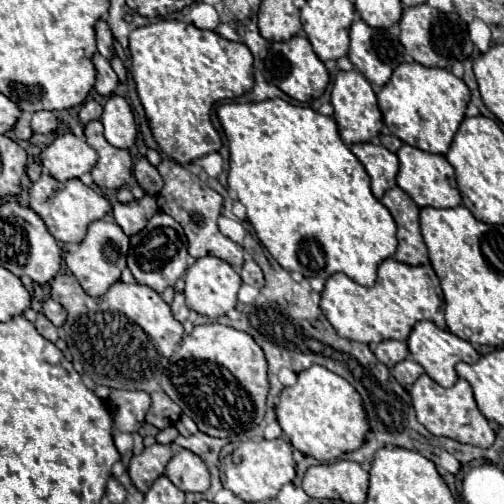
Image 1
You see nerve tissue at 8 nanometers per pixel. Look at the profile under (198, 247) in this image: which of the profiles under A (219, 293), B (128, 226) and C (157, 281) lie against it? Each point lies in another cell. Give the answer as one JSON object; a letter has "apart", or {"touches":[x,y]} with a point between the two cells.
{"A":{"touches":[224,260]},"B":{"touches":[156,203]},"C":{"touches":[177,222]}}

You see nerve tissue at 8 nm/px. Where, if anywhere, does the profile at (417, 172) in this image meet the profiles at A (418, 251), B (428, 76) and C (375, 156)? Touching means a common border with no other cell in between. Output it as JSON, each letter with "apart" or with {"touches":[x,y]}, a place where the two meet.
{"A":{"touches":[409,196]},"B":{"touches":[423,150]},"C":{"touches":[398,168]}}

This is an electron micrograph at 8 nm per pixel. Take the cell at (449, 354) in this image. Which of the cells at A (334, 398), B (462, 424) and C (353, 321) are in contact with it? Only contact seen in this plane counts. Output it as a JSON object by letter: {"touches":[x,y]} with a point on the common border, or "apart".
{"A":"apart","B":{"touches":[440,384]},"C":{"touches":[425,320]}}

